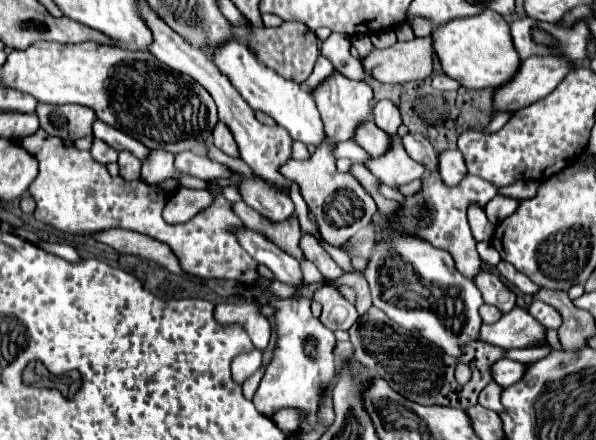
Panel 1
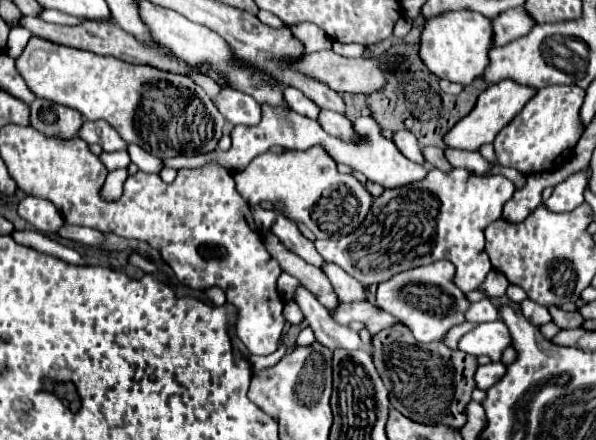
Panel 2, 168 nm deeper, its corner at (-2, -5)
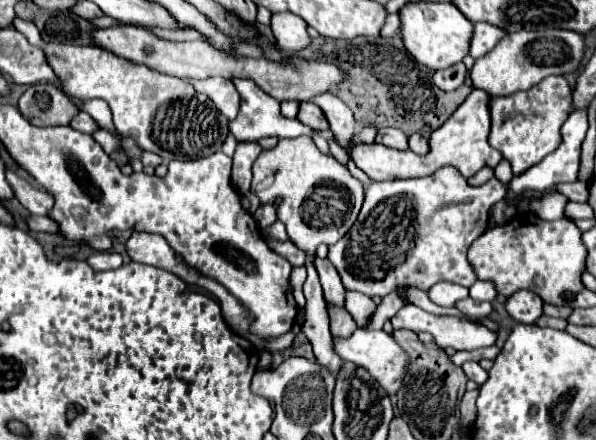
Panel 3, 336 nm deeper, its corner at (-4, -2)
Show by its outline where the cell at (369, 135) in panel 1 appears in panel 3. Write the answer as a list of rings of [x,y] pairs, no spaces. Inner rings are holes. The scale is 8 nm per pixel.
[[[307,100],[307,102],[299,102],[297,120],[303,122],[305,126],[311,126],[313,130],[329,130],[327,120],[323,118],[321,108],[319,108],[317,104],[313,104],[311,100]]]

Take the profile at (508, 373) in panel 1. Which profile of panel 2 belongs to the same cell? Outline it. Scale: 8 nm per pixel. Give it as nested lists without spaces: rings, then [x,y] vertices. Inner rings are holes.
[[[489,363],[489,365],[479,367],[477,373],[475,373],[477,387],[479,389],[489,389],[489,385],[495,385],[497,381],[501,381],[505,371],[507,371],[507,365],[503,365],[503,363]]]

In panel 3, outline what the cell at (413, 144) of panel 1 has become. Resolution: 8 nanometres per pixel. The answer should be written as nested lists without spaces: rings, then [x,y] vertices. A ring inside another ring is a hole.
[[[381,128],[375,136],[375,142],[377,144],[383,144],[383,146],[389,146],[389,148],[397,148],[397,150],[407,150],[407,136],[397,130],[397,128]]]

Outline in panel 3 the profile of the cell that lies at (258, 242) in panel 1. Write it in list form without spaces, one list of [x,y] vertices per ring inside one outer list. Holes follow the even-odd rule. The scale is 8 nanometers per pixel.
[[[355,330],[351,338],[343,342],[335,340],[335,352],[343,358],[353,362],[359,368],[369,370],[369,374],[379,382],[379,386],[387,392],[387,396],[395,396],[403,388],[403,380],[409,372],[409,356],[407,352],[383,330]]]

